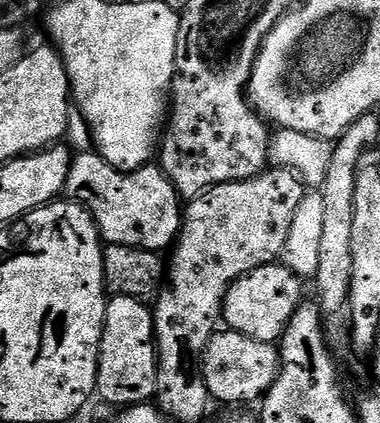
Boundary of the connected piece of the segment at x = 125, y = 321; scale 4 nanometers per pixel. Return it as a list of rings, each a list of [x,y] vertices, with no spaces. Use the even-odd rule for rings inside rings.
[[[113,296],[106,303],[104,315],[104,333],[100,343],[100,361],[96,371],[97,397],[104,399],[108,406],[131,406],[134,404],[147,404],[156,394],[156,331],[152,325],[152,308],[143,300]]]

